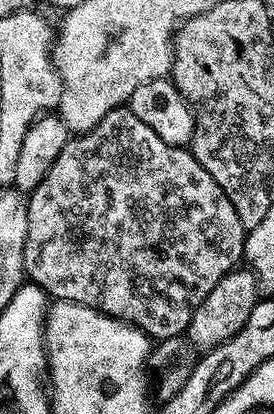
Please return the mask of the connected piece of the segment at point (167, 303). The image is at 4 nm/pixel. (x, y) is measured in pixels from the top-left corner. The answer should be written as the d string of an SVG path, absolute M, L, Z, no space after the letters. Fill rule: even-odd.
M129 106L114 108L91 132L83 132L75 135L60 150L56 162L48 170L48 174L36 186L33 192L29 193L26 209L28 210L28 242L24 242L24 266L29 283L39 284L45 290L47 297L54 300L67 300L83 304L89 308L94 308L98 312L103 312L109 316L115 316L118 320L124 320L127 324L141 328L147 336L155 341L168 339L170 336L181 336L190 327L192 314L212 294L212 286L224 278L234 268L239 267L246 251L247 229L240 222L240 214L228 202L224 190L216 186L212 174L200 166L200 162L194 157L193 152L185 147L169 144L160 138L160 134L155 134L153 130L148 130L136 114L132 114Z

